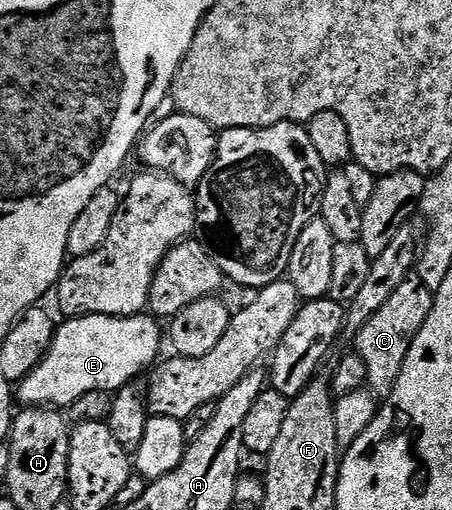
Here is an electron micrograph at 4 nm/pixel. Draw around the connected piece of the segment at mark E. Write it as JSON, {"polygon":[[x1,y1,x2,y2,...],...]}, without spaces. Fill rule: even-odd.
{"polygon":[[151,315,74,316,63,322,65,324,57,327,42,362,20,381,18,400,21,405,67,410,82,394,90,394,90,390,119,392,161,359,161,321]]}

